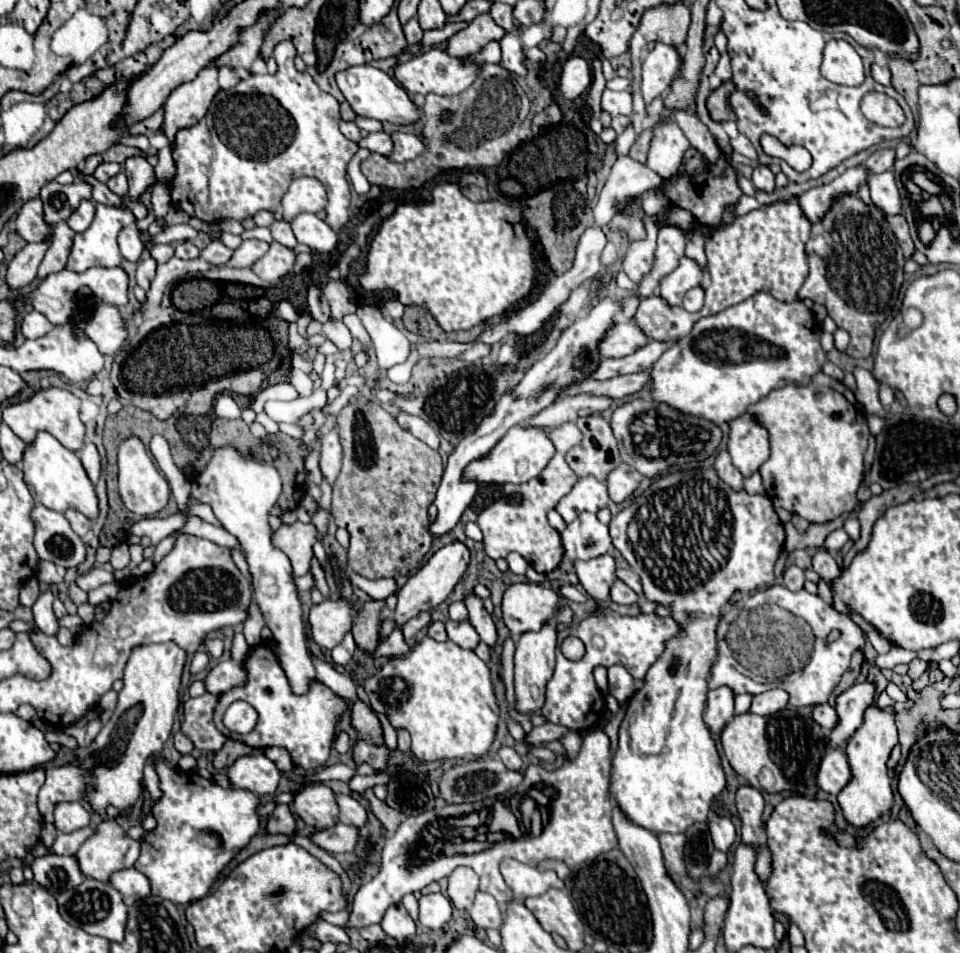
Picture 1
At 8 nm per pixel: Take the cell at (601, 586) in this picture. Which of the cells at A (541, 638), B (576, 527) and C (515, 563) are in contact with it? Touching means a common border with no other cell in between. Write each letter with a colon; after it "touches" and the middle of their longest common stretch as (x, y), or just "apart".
A: apart
B: touches (591, 558)
C: apart

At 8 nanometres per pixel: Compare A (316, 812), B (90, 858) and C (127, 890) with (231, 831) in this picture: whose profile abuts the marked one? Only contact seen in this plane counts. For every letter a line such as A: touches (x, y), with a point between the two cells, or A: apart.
A: apart
B: touches (139, 854)
C: touches (146, 876)

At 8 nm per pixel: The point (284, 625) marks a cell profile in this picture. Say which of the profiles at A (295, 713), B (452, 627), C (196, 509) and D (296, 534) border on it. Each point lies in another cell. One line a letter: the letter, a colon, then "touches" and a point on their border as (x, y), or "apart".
A: touches (287, 676)
B: apart
C: touches (209, 507)
D: touches (283, 553)

